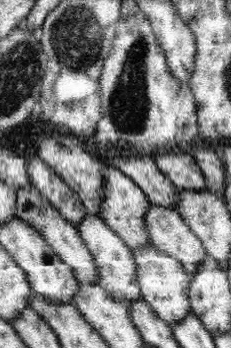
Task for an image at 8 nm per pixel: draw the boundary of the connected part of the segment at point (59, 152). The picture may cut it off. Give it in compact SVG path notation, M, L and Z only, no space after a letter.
M54 132L49 138L42 138L38 144L38 158L41 158L56 175L62 178L69 188L79 194L87 215L100 216L100 208L104 202L104 176L102 176L102 160L84 149L78 137L66 133Z

